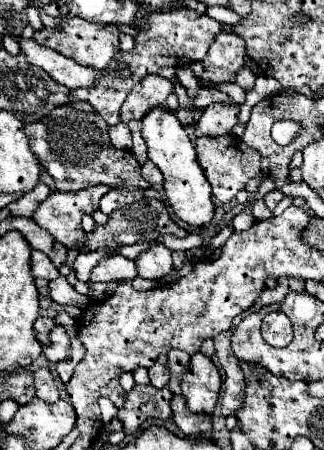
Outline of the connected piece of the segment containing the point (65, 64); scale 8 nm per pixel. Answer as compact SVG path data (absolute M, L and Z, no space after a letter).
M19 37L19 47L21 51L27 55L27 61L35 67L41 67L43 71L47 71L57 83L69 87L69 89L79 89L79 87L93 87L95 81L99 77L105 77L105 71L99 69L89 69L85 65L77 65L77 61L49 49L43 47L39 43L35 43L33 39L25 41Z

